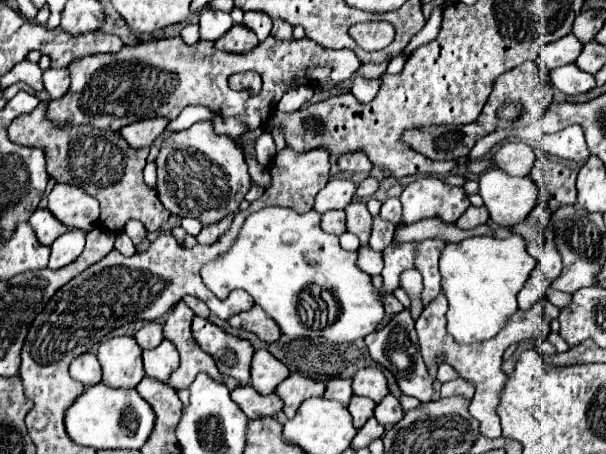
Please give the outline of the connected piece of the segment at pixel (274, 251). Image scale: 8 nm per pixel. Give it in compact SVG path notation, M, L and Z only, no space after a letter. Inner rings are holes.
M264 208L246 218L228 256L208 262L200 274L204 284L218 298L226 298L234 288L242 288L252 294L254 302L264 308L264 312L286 336L304 338L316 334L340 344L364 338L366 334L374 332L384 318L382 300L372 288L370 276L356 266L356 260L356 252L346 252L340 246L338 236L332 236L320 228L318 212L298 214L288 208ZM312 284L320 286L322 290L330 290L340 308L336 322L318 330L312 330L300 320L298 314L300 292Z

